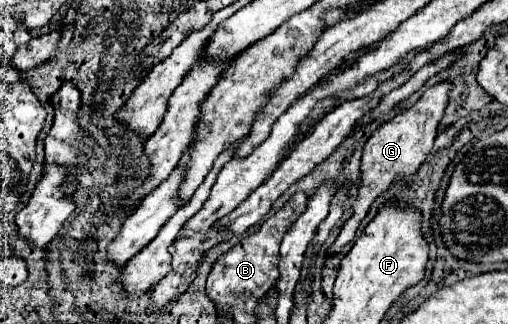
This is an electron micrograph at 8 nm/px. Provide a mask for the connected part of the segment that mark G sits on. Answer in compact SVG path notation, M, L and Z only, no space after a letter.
M440 81L436 85L432 85L430 89L426 89L426 93L406 111L398 113L396 117L392 117L390 121L382 123L366 141L364 145L364 155L362 155L362 181L360 181L360 189L358 189L358 197L354 201L354 215L352 219L346 221L346 225L342 227L338 239L334 241L334 245L328 249L328 253L338 253L348 241L354 239L354 233L360 225L360 221L368 215L370 205L374 203L374 199L386 191L390 187L390 183L396 177L404 177L406 181L410 181L410 177L418 171L418 167L424 163L424 159L428 157L432 143L436 139L438 133L438 123L448 107L448 97L450 91L454 89L454 85L450 81Z

